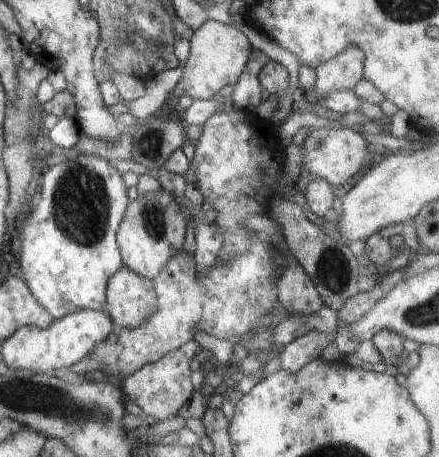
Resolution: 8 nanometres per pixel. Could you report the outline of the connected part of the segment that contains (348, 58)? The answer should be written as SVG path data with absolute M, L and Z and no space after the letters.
M348 48L344 54L320 63L316 68L314 94L318 102L334 91L355 92L356 84L362 79L364 54L358 48Z

